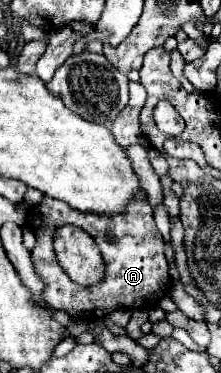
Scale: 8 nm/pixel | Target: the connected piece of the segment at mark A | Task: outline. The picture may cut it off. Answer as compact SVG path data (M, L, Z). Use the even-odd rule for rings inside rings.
M139 188L139 196L143 200L135 200L123 216L95 216L89 212L75 212L67 204L53 200L49 196L43 196L43 200L29 210L29 226L37 236L37 244L31 250L31 258L35 264L35 270L39 278L45 282L43 298L45 302L55 310L65 310L71 318L83 318L91 314L93 318L103 318L113 310L119 308L131 308L131 310L151 310L159 304L159 300L169 290L169 266L163 254L163 240L157 232L155 220L153 220L153 208L147 202L147 192ZM39 216L59 216L59 224L75 224L83 230L87 230L97 246L103 252L103 260L107 264L107 280L93 288L79 286L67 278L67 274L59 268L55 250L53 250L53 226L43 226Z

